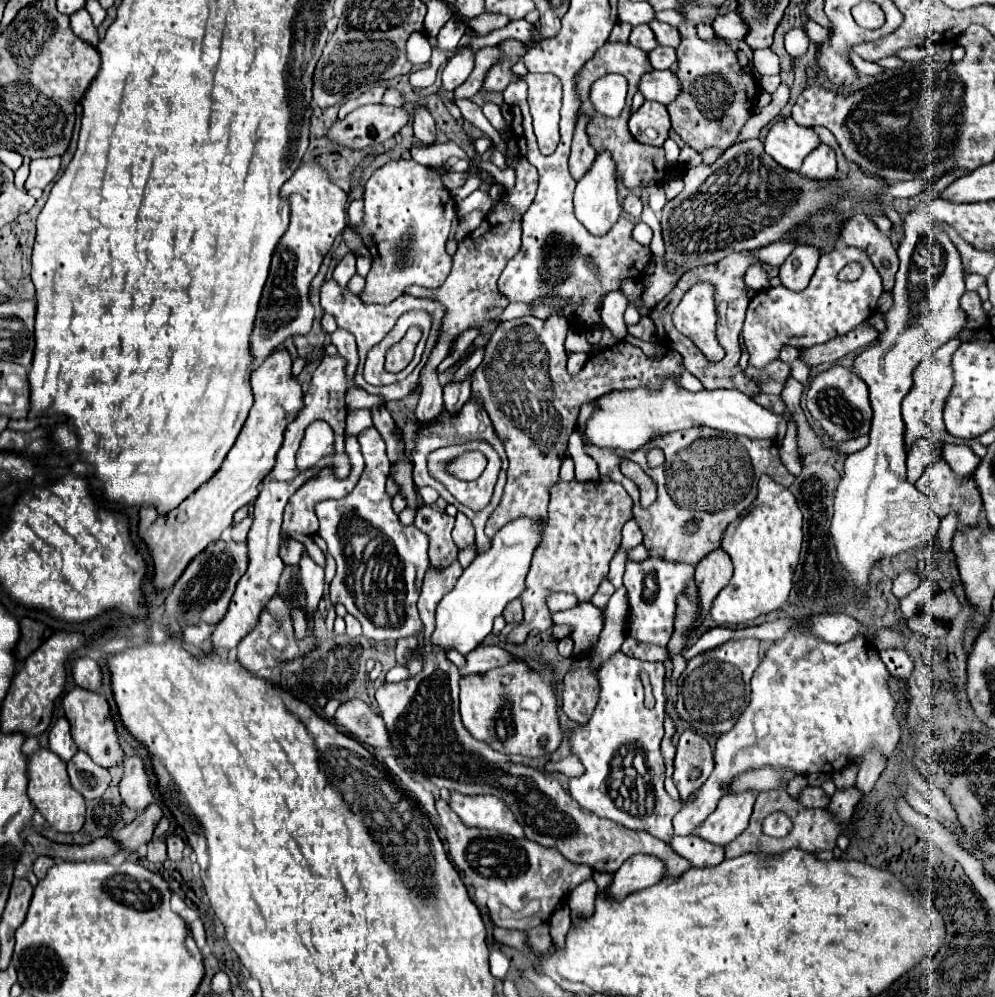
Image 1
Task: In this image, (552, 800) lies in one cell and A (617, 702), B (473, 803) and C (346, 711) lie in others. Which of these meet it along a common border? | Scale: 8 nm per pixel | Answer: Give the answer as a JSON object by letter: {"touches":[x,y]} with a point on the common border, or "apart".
{"A":{"touches":[615,821]},"B":{"touches":[501,800]},"C":{"touches":[386,729]}}

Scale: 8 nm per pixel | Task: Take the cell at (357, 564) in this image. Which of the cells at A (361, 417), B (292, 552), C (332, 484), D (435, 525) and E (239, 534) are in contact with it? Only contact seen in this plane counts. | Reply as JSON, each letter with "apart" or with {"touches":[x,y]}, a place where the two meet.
{"A":{"touches":[365,428]},"B":"apart","C":{"touches":[348,492]},"D":{"touches":[428,540]},"E":"apart"}

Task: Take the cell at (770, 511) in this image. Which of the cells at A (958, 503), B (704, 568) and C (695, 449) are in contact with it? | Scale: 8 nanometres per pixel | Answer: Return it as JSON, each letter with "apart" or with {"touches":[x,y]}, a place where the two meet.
{"A":"apart","B":{"touches":[729,579]},"C":{"touches":[753,501]}}

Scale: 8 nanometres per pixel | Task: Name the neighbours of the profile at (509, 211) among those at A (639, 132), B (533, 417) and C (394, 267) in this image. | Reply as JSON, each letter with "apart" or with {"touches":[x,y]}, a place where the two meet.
{"A":"apart","B":{"touches":[495,329]},"C":{"touches":[432,288]}}

